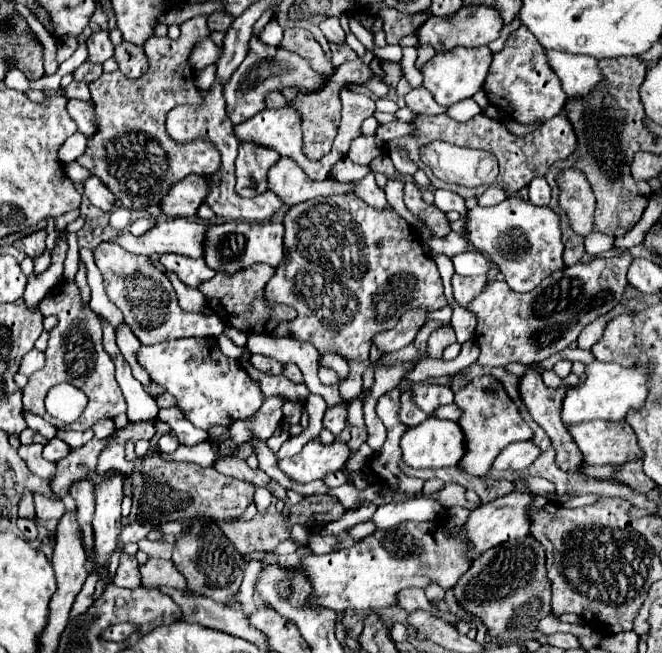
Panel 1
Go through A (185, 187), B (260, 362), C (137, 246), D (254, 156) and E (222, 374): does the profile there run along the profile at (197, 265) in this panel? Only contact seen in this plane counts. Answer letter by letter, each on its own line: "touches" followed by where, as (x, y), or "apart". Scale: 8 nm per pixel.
A: apart
B: apart
C: touches (181, 255)
D: apart
E: apart

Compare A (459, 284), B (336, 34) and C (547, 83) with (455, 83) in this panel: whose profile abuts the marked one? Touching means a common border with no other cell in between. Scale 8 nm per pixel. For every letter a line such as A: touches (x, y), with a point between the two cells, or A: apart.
A: apart
B: apart
C: touches (487, 71)

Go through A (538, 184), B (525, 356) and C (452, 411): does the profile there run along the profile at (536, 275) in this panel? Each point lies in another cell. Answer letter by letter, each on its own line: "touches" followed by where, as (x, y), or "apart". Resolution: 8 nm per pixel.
A: touches (536, 205)
B: touches (536, 286)
C: apart

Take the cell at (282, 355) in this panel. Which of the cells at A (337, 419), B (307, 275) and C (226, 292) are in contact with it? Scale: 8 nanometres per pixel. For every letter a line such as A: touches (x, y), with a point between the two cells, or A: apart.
A: touches (336, 405)
B: touches (299, 340)
C: touches (260, 333)

